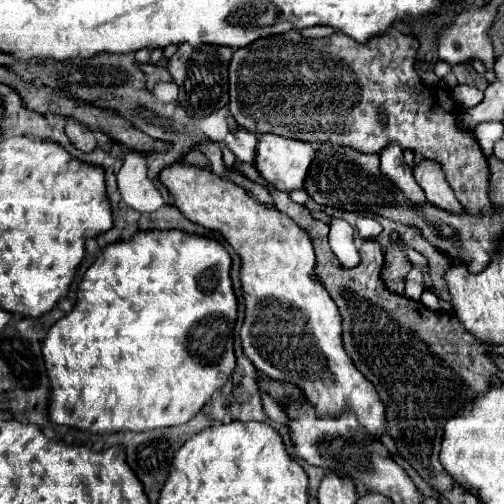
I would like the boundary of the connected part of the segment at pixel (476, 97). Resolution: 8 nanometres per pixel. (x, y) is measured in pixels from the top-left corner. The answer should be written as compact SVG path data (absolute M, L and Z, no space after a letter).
M458 86L452 90L452 96L462 110L478 105L484 98L484 94L474 86Z

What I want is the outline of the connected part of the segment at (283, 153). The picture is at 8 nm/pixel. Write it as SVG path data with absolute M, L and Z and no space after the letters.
M274 134L258 136L256 170L278 190L302 190L314 160L314 146L308 142Z

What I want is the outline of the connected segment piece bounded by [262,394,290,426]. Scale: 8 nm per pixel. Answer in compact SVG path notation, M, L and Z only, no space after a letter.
M262 394L262 402L264 402L266 414L270 416L270 420L274 420L274 422L278 422L278 424L284 424L284 426L290 424L290 418L288 418L286 410L284 410L280 404L276 404L274 400L270 400L270 396Z

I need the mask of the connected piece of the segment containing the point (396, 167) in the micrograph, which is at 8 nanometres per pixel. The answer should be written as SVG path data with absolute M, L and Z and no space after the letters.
M390 144L380 152L380 172L394 182L394 186L402 192L402 196L410 202L410 206L422 208L428 204L422 188L416 184L412 176L412 168L404 164L402 150L398 144Z

